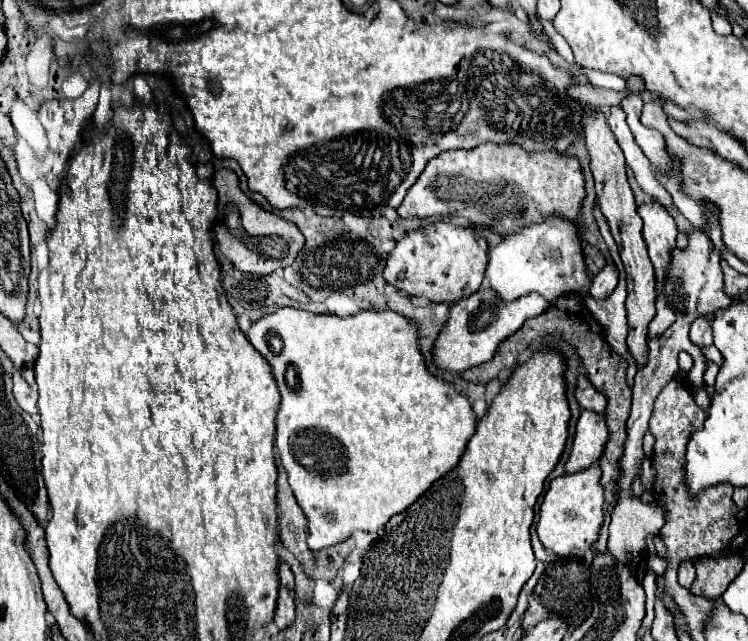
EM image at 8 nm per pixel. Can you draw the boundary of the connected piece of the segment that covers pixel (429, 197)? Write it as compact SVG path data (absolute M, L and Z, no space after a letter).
M480 144L472 150L448 150L430 160L396 212L402 218L454 216L478 226L492 226L506 236L510 228L534 224L534 220L542 220L550 212L562 212L562 216L578 220L582 200L584 178L574 156L564 156L556 150L530 154L514 144Z

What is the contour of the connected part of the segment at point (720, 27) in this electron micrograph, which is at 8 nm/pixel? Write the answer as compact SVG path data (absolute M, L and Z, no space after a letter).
M711 14L712 27L717 34L727 36L732 34L732 26L730 23L722 16L716 16L716 14Z

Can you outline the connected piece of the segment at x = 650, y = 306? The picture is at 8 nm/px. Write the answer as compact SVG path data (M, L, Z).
M588 110L582 118L584 126L584 136L586 136L586 146L590 152L590 170L594 176L594 186L596 186L596 200L598 206L610 226L610 232L618 244L618 254L624 264L626 280L628 280L628 298L626 298L626 312L628 312L628 350L636 362L636 368L642 368L648 362L648 324L656 314L654 300L656 300L656 278L654 278L654 268L650 264L646 244L642 238L642 218L636 212L636 202L634 194L630 190L628 178L626 178L626 166L624 166L624 154L606 124L606 116L600 110Z

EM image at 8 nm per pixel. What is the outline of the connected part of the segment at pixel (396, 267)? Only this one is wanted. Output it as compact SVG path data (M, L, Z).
M444 220L408 232L388 256L384 270L386 282L408 296L424 296L432 302L454 304L462 296L470 296L484 282L488 264L488 244L478 232L474 226Z

